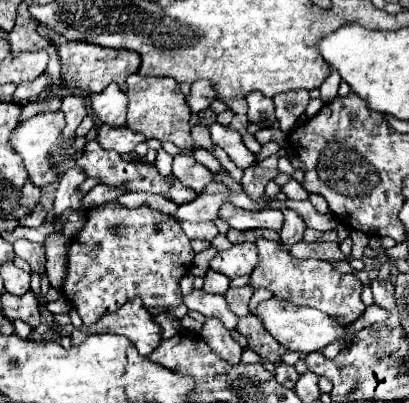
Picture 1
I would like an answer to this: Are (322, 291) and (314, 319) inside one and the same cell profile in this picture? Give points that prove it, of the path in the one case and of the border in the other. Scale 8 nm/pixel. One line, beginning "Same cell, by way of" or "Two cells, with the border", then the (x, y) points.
Two cells, with the border (273, 296), (289, 300), (291, 303), (296, 304), (297, 307), (317, 308), (334, 318), (341, 325), (355, 323), (367, 307)

